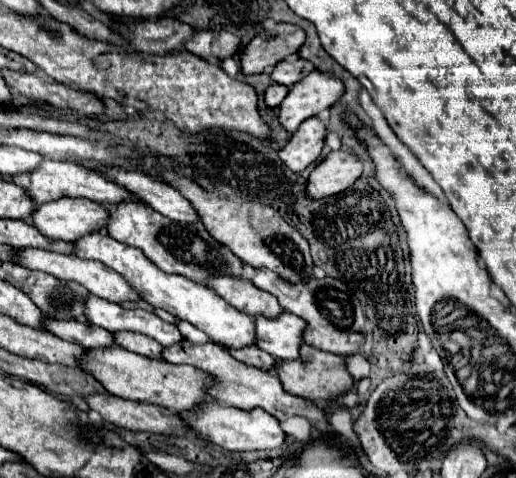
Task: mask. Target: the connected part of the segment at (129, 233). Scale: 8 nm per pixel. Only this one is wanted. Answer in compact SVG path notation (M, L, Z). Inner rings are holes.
M122 202L122 206L110 208L108 234L126 246L136 246L144 252L148 260L158 264L160 270L168 274L180 274L198 284L206 284L218 274L230 274L232 278L242 278L244 262L232 254L230 248L222 246L212 238L212 234L202 224L180 224L152 208L138 206L136 202Z

